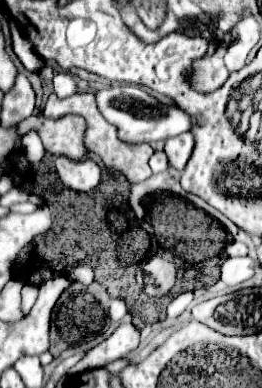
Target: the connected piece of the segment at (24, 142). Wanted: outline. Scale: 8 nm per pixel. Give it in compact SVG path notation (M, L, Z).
M28 133L28 135L24 135L22 139L20 139L20 145L22 145L22 151L24 151L24 155L26 155L26 159L30 161L30 163L40 163L42 161L42 157L44 157L44 145L42 145L42 141L40 141L40 137L38 137L38 133Z

